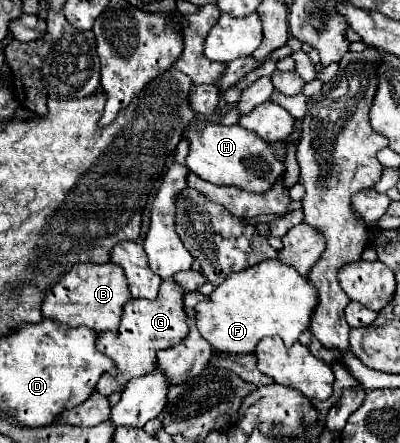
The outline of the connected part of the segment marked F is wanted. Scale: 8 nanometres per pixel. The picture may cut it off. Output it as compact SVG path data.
M265 259L259 265L247 267L239 273L231 273L215 291L209 301L199 303L195 323L201 335L219 353L253 353L257 343L267 335L283 337L283 343L291 347L299 335L309 327L313 311L317 307L317 289L297 273L293 265L279 259Z

